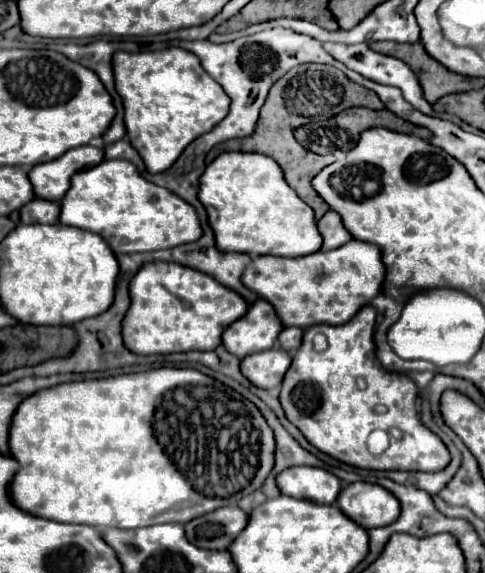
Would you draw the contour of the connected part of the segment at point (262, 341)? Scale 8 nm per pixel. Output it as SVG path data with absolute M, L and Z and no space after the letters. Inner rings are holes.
M258 298L242 318L226 328L222 340L226 350L244 358L248 354L274 348L282 328L284 326L274 306L264 298Z

